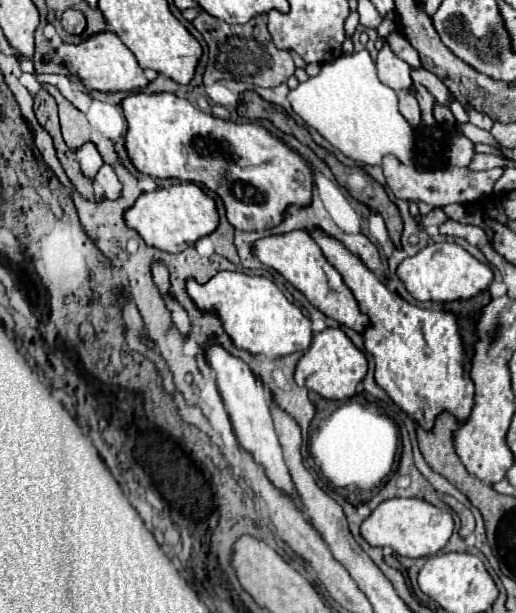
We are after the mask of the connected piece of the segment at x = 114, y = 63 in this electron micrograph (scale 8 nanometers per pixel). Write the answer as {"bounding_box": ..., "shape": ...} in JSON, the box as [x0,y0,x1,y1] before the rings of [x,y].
{"bounding_box":[56,31,150,93],"shape":[[[112,31],[94,35],[80,44],[62,43],[56,49],[56,53],[62,59],[62,63],[68,67],[68,71],[82,79],[88,91],[102,91],[102,93],[134,91],[134,89],[144,89],[150,83],[144,75],[144,69],[138,65],[134,53]]]}

